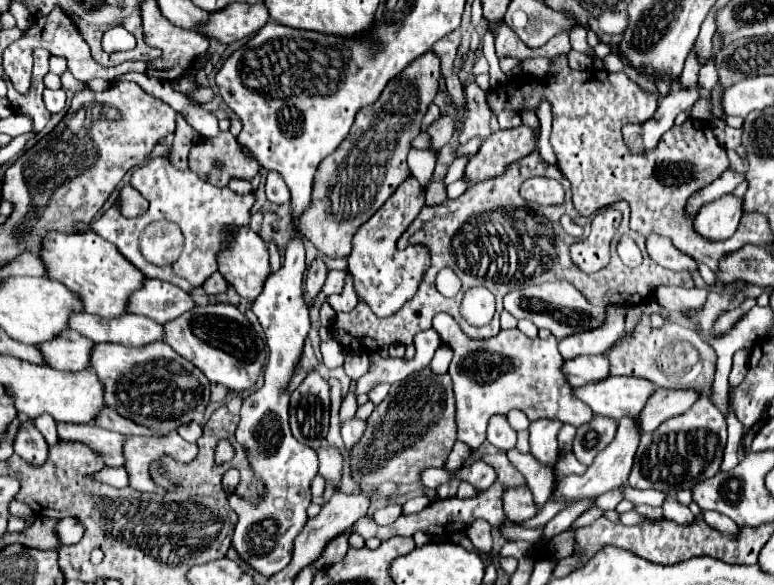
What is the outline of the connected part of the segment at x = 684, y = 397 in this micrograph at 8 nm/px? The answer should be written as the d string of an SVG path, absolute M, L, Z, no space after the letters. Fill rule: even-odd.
M658 388L644 410L638 414L638 422L642 432L656 430L664 420L678 416L698 400L698 390L668 390L668 388Z

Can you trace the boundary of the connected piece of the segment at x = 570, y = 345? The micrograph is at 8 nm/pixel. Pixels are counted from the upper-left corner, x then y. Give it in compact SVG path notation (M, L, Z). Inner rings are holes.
M608 306L602 326L560 340L562 358L568 360L582 354L606 354L606 350L614 346L618 338L622 338L624 318L626 318L626 306L618 306L618 308Z

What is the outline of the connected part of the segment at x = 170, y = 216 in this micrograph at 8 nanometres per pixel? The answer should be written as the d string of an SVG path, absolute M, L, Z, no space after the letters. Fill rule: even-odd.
M168 156L154 158L148 164L134 170L130 184L136 186L146 200L150 200L148 212L129 219L121 216L121 220L104 220L102 214L102 218L94 220L90 228L104 240L112 242L118 248L118 252L128 262L132 262L146 278L160 278L172 282L188 294L194 288L202 286L204 280L216 272L216 252L220 250L220 246L224 246L224 236L220 232L222 226L246 226L250 222L250 208L254 204L254 196L238 196L236 192L228 192L228 188L216 188L210 182L200 180L192 170L176 170L168 162ZM156 220L174 222L184 234L184 252L170 266L154 266L142 256L140 250L136 250L144 226Z

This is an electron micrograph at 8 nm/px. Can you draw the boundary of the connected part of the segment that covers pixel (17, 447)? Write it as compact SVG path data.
M24 422L14 438L14 452L28 464L42 466L48 458L48 442L30 422Z

